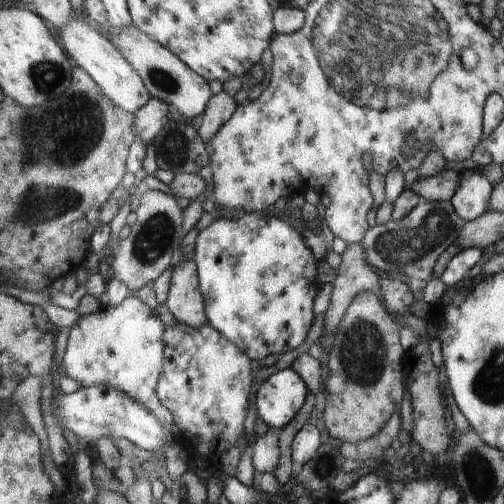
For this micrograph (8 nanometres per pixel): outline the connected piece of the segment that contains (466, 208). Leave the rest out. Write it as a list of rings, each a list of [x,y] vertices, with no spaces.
[[[468,172],[461,176],[461,184],[457,186],[457,193],[450,202],[453,203],[454,210],[461,216],[462,221],[474,221],[488,210],[492,186],[478,172]]]

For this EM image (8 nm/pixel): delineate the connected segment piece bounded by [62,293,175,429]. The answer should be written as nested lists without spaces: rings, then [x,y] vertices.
[[[135,293],[118,308],[103,308],[92,315],[82,315],[80,323],[71,330],[63,368],[81,387],[95,385],[112,386],[126,390],[138,402],[148,406],[150,411],[158,414],[171,429],[175,422],[172,411],[162,403],[158,395],[164,366],[166,362],[166,330],[157,310],[146,304]]]

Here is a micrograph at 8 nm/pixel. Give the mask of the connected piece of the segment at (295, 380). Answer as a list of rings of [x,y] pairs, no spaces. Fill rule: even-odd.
[[[293,369],[280,370],[255,394],[259,418],[270,428],[285,428],[304,406],[306,386]]]

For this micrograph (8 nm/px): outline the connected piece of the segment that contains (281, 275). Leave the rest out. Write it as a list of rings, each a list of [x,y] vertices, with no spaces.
[[[248,210],[237,221],[217,215],[217,219],[198,236],[195,261],[201,275],[209,324],[250,358],[260,360],[275,354],[280,357],[304,342],[312,324],[312,302],[318,292],[318,272],[312,252],[288,222],[262,210]]]

